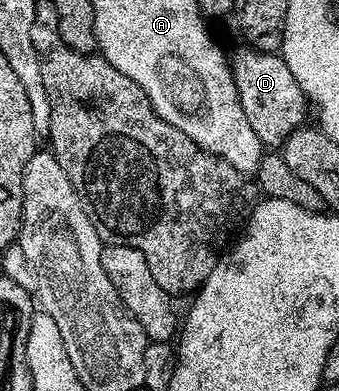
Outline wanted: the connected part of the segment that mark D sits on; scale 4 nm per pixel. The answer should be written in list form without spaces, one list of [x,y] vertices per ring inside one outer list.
[[[242,47],[238,54],[233,54],[232,68],[244,115],[248,123],[252,123],[252,131],[256,131],[263,146],[281,146],[293,129],[301,129],[307,124],[308,98],[281,55]]]

